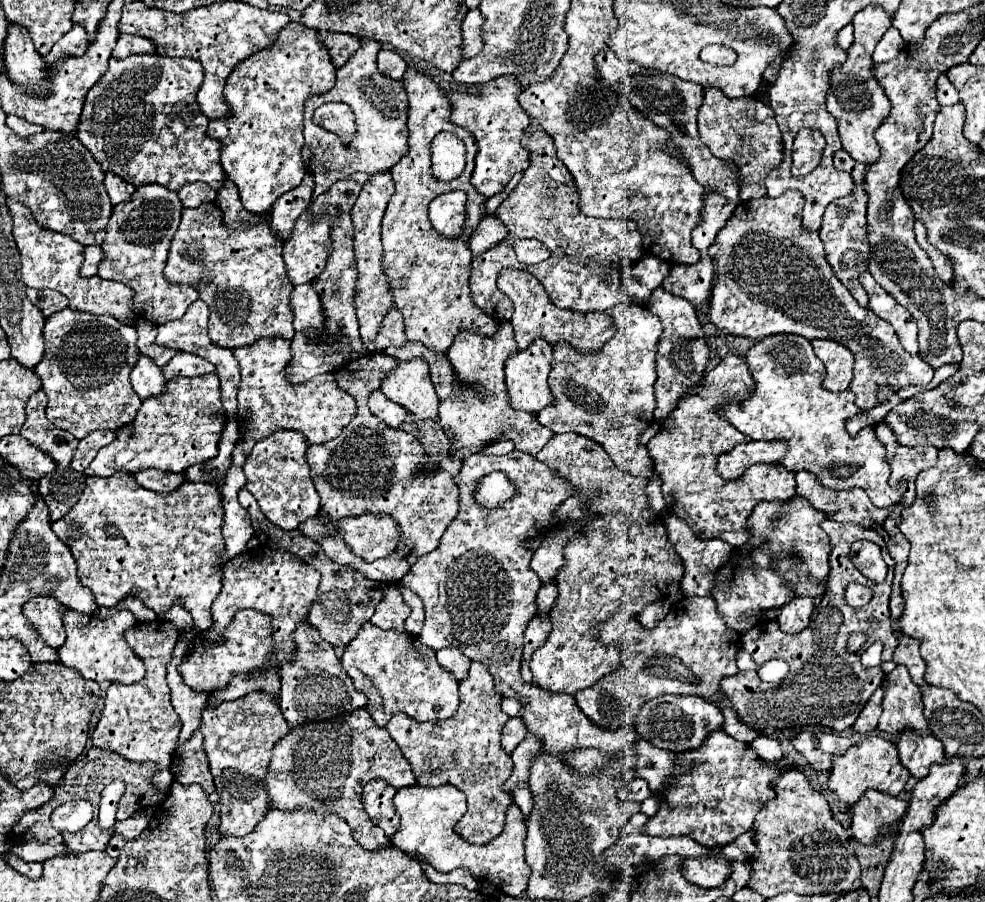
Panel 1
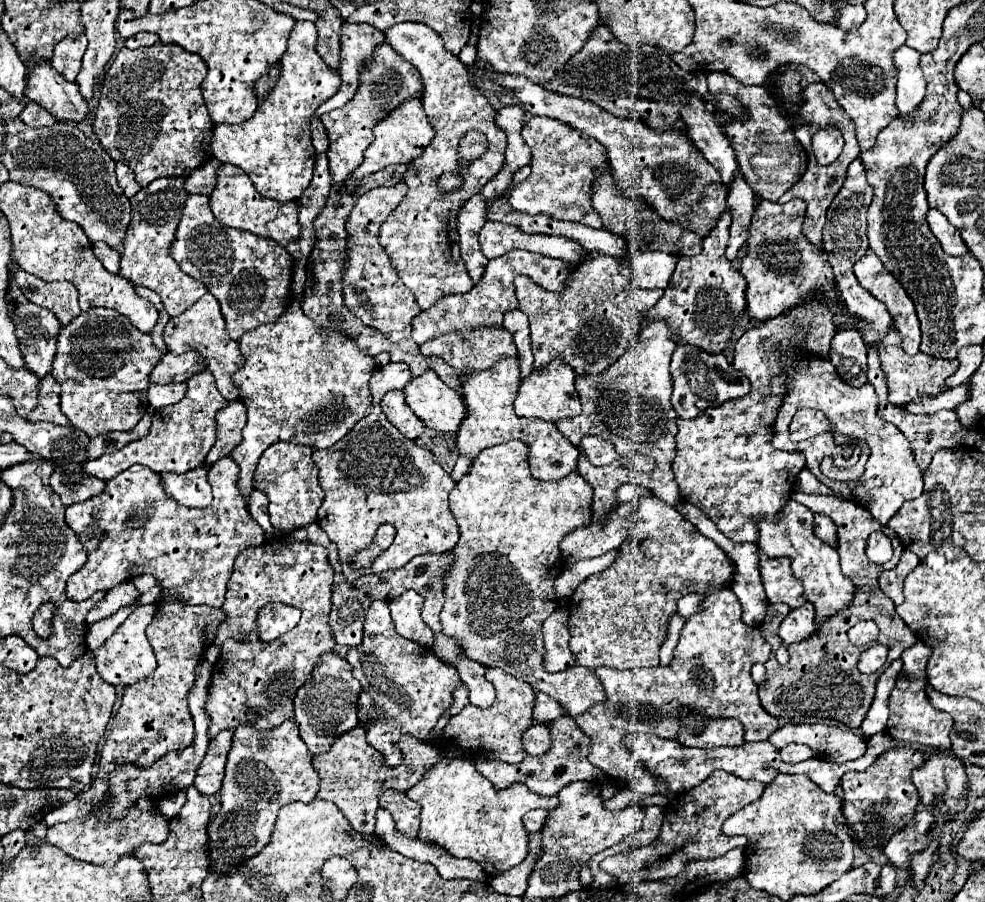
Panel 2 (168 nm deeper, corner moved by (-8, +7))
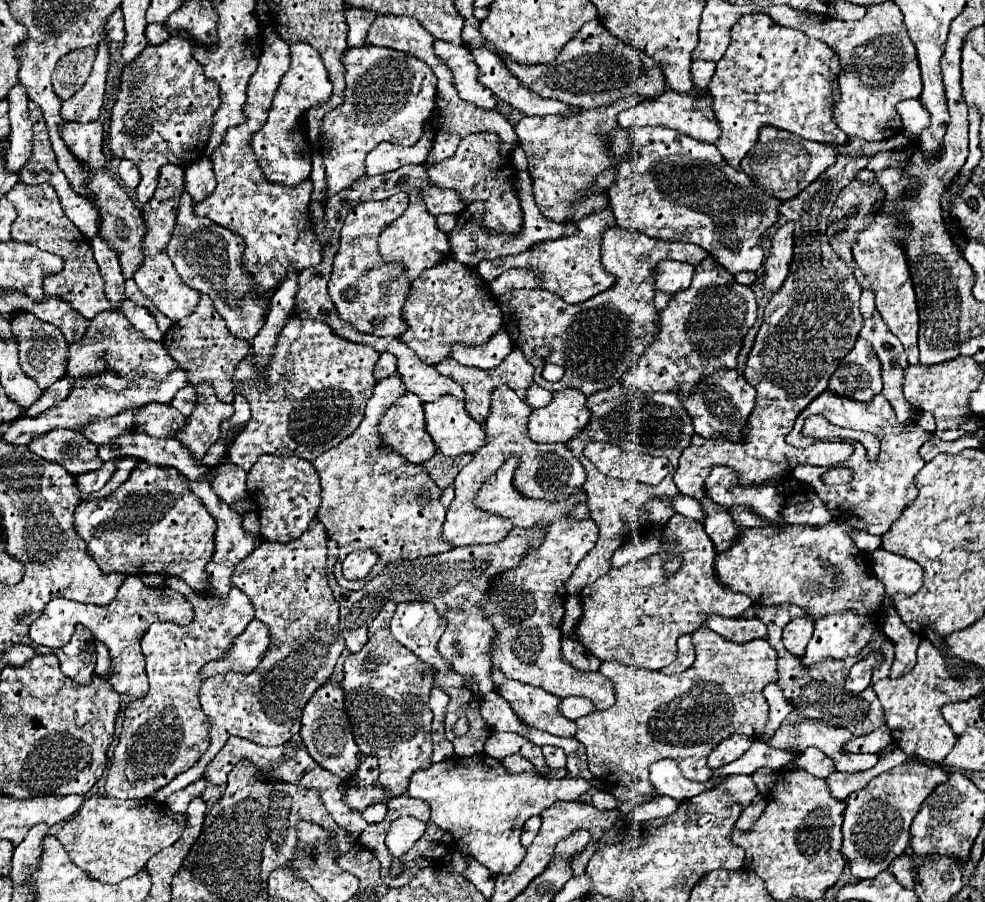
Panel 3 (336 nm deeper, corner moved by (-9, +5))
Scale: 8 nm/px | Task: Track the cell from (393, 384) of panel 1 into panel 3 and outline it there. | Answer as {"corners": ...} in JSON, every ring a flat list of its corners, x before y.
{"corners":[[442,395,436,403,426,403,424,421,426,431,442,455,474,453,484,445,482,425,468,415,464,401,454,395]]}

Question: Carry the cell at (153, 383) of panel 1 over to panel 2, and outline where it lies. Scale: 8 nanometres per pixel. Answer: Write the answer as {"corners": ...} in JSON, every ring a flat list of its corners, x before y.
{"corners":[[171,383,171,385,151,385,147,391,149,405,153,409,163,409,167,405,179,403,187,393,185,383]]}

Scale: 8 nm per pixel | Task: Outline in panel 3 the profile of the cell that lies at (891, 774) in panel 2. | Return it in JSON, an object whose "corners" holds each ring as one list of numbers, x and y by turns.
{"corners":[[904,761,902,765,874,777,868,787,848,795,840,853,850,861,850,871,856,879,876,877,894,861,896,855,908,847,914,815,932,789,946,779,948,773,942,767,928,767,922,761]]}

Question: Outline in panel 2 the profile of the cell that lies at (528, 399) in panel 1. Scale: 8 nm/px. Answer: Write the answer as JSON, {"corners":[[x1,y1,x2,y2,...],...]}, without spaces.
{"corners":[[553,361,543,371,533,371,527,379,523,379,519,387,519,395,515,399,515,413,527,419,541,419,549,423,557,423,563,417,577,417,581,413,579,395,575,391,575,373,567,369,563,361]]}

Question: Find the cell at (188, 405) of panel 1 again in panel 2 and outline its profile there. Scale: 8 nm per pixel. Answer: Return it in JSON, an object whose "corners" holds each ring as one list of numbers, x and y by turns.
{"corners":[[201,371,195,377,187,381,187,395,177,403,169,405,167,409,159,409,153,415,153,427,151,433,139,441,133,441,131,445,125,445,123,449,115,453,107,453,99,459,83,463,83,471,89,477,97,477,101,481,109,481,117,477,121,471,129,469,131,465,139,463,149,467,155,473,187,473,201,465,209,453,209,449,215,445,215,413,227,405,225,397,215,389,215,379,211,377,211,371]]}

